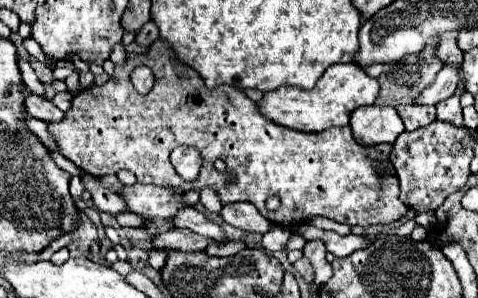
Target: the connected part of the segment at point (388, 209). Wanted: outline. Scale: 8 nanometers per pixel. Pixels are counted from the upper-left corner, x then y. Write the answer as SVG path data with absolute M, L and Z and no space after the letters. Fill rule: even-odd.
M162 40L154 42L148 54L130 54L124 66L116 66L116 80L108 80L104 86L90 86L74 96L72 108L66 112L66 120L62 120L62 124L48 124L48 130L54 134L60 146L60 154L74 162L86 174L100 178L106 174L116 174L118 170L130 170L132 174L136 174L140 184L172 186L182 188L184 192L192 188L200 190L204 186L216 186L222 204L242 200L252 202L264 218L284 228L292 228L292 224L296 228L296 224L304 224L308 218L314 216L324 216L342 224L360 224L368 228L376 224L396 222L408 212L406 204L398 198L398 176L388 160L392 150L390 144L356 144L348 126L328 128L320 134L304 134L278 126L260 116L256 104L242 90L226 84L212 90L206 88L200 74L190 66L180 64L174 58L170 46ZM140 64L146 64L156 78L154 88L146 96L140 96L130 84L130 74ZM180 144L192 144L202 154L204 162L194 182L184 182L170 162L170 152ZM218 158L226 162L226 172L216 172L212 168L212 162ZM270 196L280 198L280 208L274 212L266 208L266 200Z

